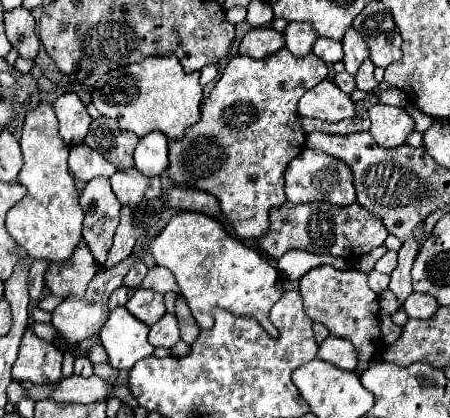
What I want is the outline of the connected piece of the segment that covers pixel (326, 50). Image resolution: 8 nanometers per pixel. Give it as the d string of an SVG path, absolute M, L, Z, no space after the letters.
M324 37L316 39L316 43L312 45L312 53L316 57L320 57L324 63L336 63L344 57L342 43L334 41L334 39L324 39Z

